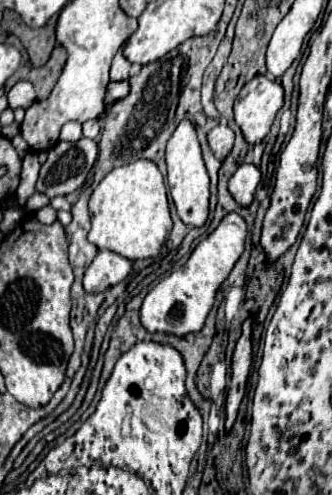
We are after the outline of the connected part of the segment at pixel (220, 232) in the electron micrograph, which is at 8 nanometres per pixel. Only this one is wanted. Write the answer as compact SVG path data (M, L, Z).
M227 213L219 227L209 233L191 253L189 261L173 271L169 277L165 277L155 289L147 293L141 305L141 323L147 331L163 331L163 333L175 333L185 335L191 331L199 331L205 323L205 317L215 301L215 293L221 287L221 283L231 273L233 265L241 257L245 249L245 237L247 237L247 223L237 213Z

